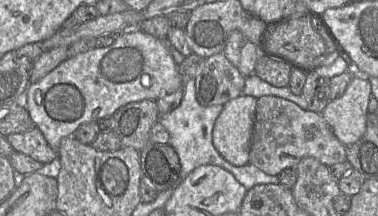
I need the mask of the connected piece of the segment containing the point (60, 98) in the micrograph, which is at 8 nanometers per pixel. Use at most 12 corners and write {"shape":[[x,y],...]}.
{"shape":[[133,28],[65,59],[21,102],[58,154],[81,124],[183,85]]}

